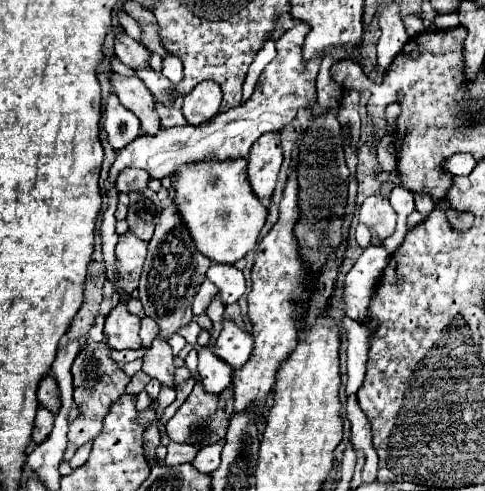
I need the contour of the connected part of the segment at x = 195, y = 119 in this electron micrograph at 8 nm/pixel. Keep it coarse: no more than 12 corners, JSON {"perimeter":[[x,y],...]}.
{"perimeter":[[205,81],[183,97],[191,125],[219,113],[221,87]]}

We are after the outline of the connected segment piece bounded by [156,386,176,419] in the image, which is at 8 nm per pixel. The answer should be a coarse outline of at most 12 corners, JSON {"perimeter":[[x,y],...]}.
{"perimeter":[[162,386],[157,397],[156,417],[175,400],[176,389]]}

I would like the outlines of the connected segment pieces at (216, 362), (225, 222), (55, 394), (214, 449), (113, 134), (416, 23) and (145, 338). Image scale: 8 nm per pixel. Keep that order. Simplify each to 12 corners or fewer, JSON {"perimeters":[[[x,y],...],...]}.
{"perimeters":[[[199,349],[199,375],[205,391],[221,393],[235,367]],[[245,159],[177,171],[175,203],[197,249],[237,263],[267,207]],[[53,375],[39,381],[37,399],[51,413],[59,409],[59,391]],[[211,443],[197,453],[193,465],[213,473],[221,463],[221,443]],[[107,99],[103,127],[115,151],[139,135],[139,119]],[[409,15],[403,23],[409,37],[425,31],[423,19]],[[149,317],[141,319],[139,333],[143,347],[149,347],[157,333],[157,323]]]}

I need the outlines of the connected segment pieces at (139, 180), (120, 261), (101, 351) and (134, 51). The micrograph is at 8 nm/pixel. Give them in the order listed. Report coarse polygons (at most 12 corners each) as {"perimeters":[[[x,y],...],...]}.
{"perimeters":[[[125,169],[117,177],[119,193],[143,191],[149,175]],[[131,231],[119,237],[121,289],[137,289],[147,243]],[[107,341],[87,343],[97,373],[73,365],[79,419],[69,425],[65,461],[93,441],[129,377]],[[121,33],[115,39],[117,57],[131,69],[149,67],[151,51]]]}

